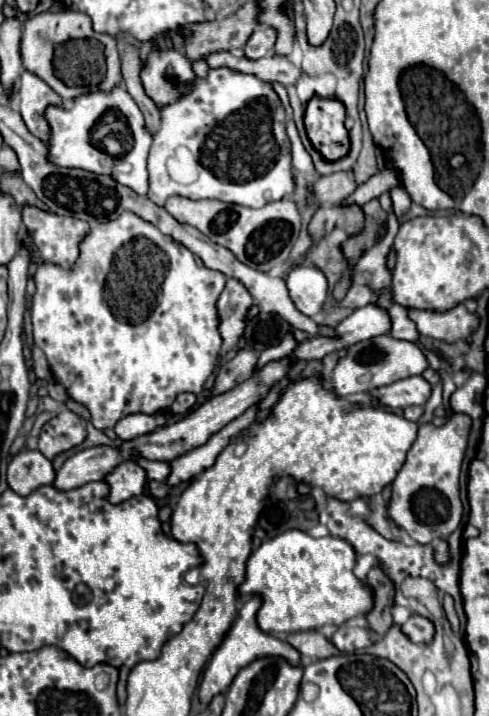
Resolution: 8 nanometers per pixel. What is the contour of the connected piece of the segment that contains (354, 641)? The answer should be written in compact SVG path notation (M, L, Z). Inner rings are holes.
M337 628L337 632L331 636L331 644L339 652L355 652L361 648L367 648L373 644L373 632L367 628Z

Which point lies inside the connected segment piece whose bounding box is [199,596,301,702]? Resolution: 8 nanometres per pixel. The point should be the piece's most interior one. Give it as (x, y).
(244, 642)

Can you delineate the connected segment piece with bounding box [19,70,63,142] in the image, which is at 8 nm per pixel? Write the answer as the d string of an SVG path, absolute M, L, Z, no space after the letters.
M25 70L21 74L21 84L19 84L19 112L21 112L23 122L29 128L29 132L43 142L47 142L49 134L51 134L49 124L43 116L43 112L49 104L61 106L63 100L39 76Z

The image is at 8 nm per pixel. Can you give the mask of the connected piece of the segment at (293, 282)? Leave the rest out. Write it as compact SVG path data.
M297 266L287 276L287 288L293 304L305 316L315 318L327 300L327 280L321 270L313 266Z

